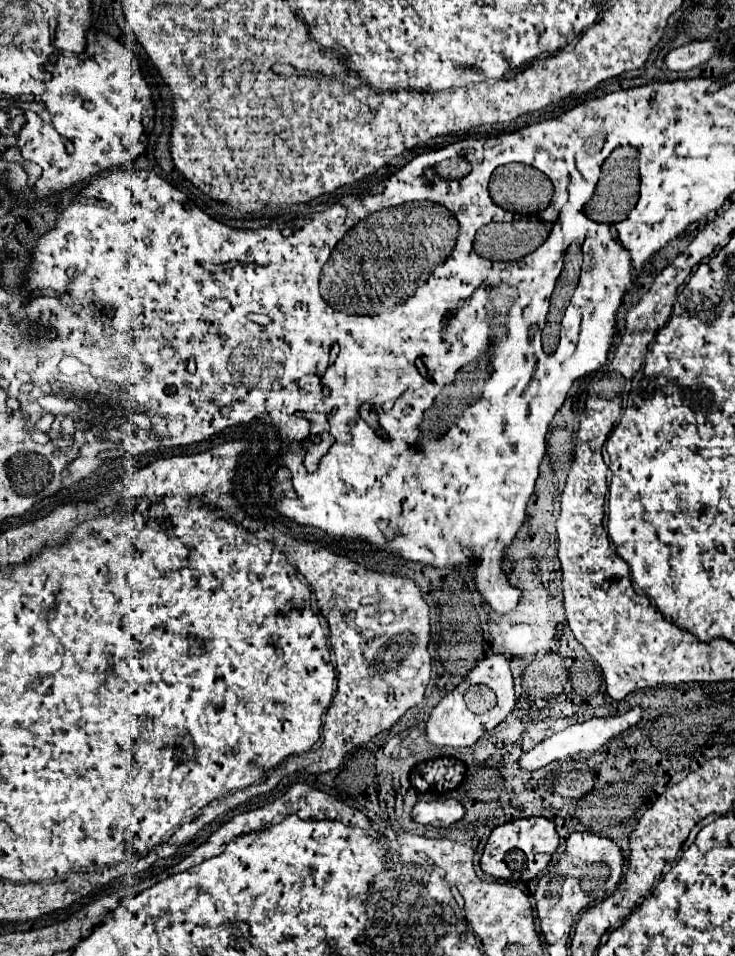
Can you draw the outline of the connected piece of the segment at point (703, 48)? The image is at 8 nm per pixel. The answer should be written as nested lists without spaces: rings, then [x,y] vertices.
[[[691,41],[677,49],[671,49],[665,57],[665,65],[671,71],[689,71],[711,57],[715,45],[711,41]]]

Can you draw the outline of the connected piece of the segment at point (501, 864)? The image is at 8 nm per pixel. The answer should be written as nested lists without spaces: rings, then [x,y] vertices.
[[[529,817],[529,819],[517,819],[503,823],[493,829],[485,851],[481,855],[481,869],[491,877],[507,877],[507,871],[511,873],[523,873],[527,867],[541,867],[541,871],[547,869],[551,863],[553,853],[559,847],[559,835],[555,831],[553,821],[545,817]]]

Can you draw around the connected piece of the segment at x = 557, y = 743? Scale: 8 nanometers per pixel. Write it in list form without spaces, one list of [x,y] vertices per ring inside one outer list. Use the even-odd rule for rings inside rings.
[[[633,707],[633,709],[627,711],[625,715],[593,717],[593,719],[589,719],[589,721],[585,721],[585,723],[571,725],[571,727],[567,727],[565,731],[559,731],[559,733],[555,733],[553,737],[549,737],[549,739],[545,739],[543,743],[539,743],[539,745],[533,747],[529,753],[525,753],[525,755],[521,757],[521,767],[527,769],[527,771],[533,771],[533,769],[545,767],[545,765],[551,763],[551,761],[557,761],[557,759],[563,759],[563,757],[571,757],[571,755],[581,753],[581,751],[593,753],[593,751],[601,749],[611,737],[615,737],[615,735],[627,731],[629,727],[637,725],[637,723],[641,721],[641,717],[643,717],[643,709],[641,709],[641,707]]]

